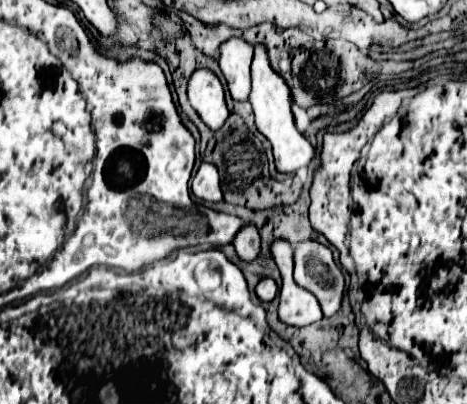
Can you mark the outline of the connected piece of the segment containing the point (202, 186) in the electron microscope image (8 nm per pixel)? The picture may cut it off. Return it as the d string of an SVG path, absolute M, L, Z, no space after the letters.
M203 162L199 166L197 176L191 182L191 190L199 200L207 200L207 202L223 202L223 194L221 194L221 184L219 184L219 172L213 164Z

